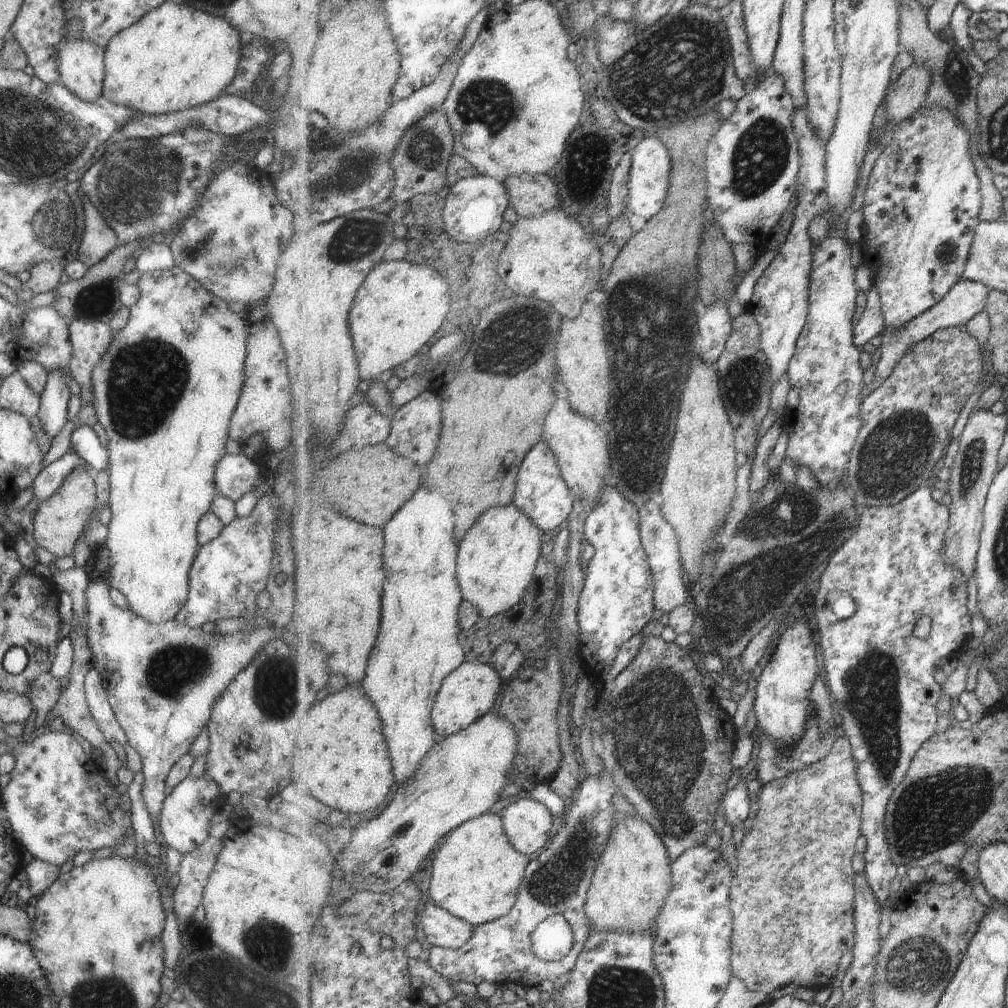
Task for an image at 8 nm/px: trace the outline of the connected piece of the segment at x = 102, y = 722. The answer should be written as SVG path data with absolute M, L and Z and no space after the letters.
M91 668L84 676L85 700L95 721L97 728L102 732L103 740L116 740L123 748L127 746L125 733L121 730L112 708L109 706L105 689L101 684L101 676L97 670Z

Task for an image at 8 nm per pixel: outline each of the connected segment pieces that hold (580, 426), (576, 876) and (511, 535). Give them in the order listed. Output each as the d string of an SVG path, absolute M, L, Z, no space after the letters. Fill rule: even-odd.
M561 380L553 388L557 392L555 406L545 420L543 440L556 453L565 482L572 489L572 494L579 502L588 502L593 508L601 500L603 491L609 486L615 486L613 471L610 466L609 436L603 426L593 419L577 412L572 407L567 385Z
M602 771L598 775L585 776L563 816L557 836L538 857L530 859L511 912L497 920L475 925L472 939L464 947L448 949L429 946L428 966L451 982L463 981L477 986L495 983L501 987L519 984L525 989L539 987L545 980L552 982L563 974L570 974L592 934L593 926L586 904L596 868L614 831L618 813L613 802L615 794L620 793L609 773ZM555 913L562 914L569 921L574 932L574 945L564 959L546 961L532 949L532 934L541 922Z
M515 503L491 507L485 514L479 516L477 524L465 535L465 540L461 542L461 548L458 550L458 580L464 593L464 600L477 607L481 616L491 618L503 614L523 600L524 594L531 586L531 580L534 580L533 572L537 560L543 554L545 546L541 538L543 533Z

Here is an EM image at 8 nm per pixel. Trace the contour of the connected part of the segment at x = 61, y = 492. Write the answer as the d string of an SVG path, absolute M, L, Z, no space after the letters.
M82 467L74 468L63 479L63 482L46 499L38 503L33 517L32 537L37 546L45 548L57 558L69 556L73 550L75 540L86 526L90 518L95 501L95 486L93 474Z

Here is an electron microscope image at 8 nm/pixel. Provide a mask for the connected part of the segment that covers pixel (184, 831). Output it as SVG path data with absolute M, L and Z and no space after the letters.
M205 772L198 778L188 774L173 787L162 802L158 825L161 835L158 839L165 846L174 848L180 854L193 850L204 838L207 838L209 826L213 823L211 816L222 806L223 795L220 794L218 783L209 778Z

